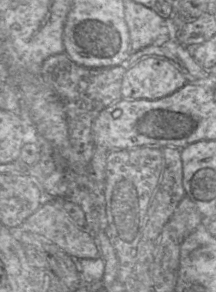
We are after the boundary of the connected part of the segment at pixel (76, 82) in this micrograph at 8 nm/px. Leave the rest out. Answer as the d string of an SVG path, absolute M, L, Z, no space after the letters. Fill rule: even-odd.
M64 52L49 56L42 63L39 75L61 100L66 112L70 145L81 164L88 169L96 147L92 136L93 122L104 108L122 99L121 84L126 70L123 65L86 68L75 64Z

